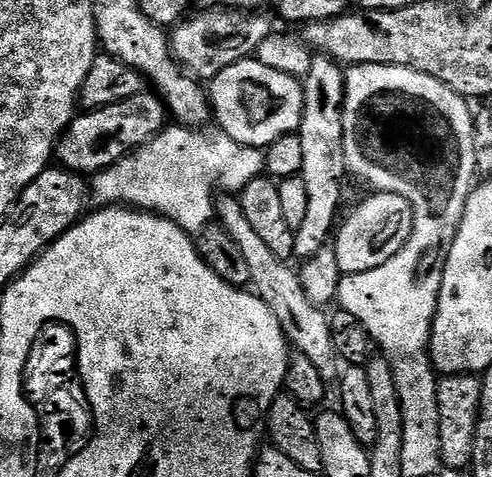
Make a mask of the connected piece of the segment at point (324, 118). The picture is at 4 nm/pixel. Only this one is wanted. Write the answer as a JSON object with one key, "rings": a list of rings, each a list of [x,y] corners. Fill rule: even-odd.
{"rings":[[[314,56],[310,59],[310,71],[306,73],[304,81],[301,83],[303,90],[303,116],[302,122],[298,126],[296,133],[300,136],[300,145],[304,147],[304,164],[302,165],[302,172],[300,177],[304,180],[304,188],[308,191],[308,213],[304,216],[304,224],[300,224],[300,228],[294,232],[294,258],[298,260],[305,260],[316,256],[316,252],[320,252],[332,238],[332,231],[335,229],[336,221],[334,220],[338,216],[338,208],[342,204],[342,181],[345,180],[346,174],[348,178],[348,166],[346,170],[346,156],[348,157],[348,143],[346,126],[344,124],[344,107],[346,105],[346,75],[343,67],[339,63],[335,62],[333,58],[327,58],[325,56]]]}

